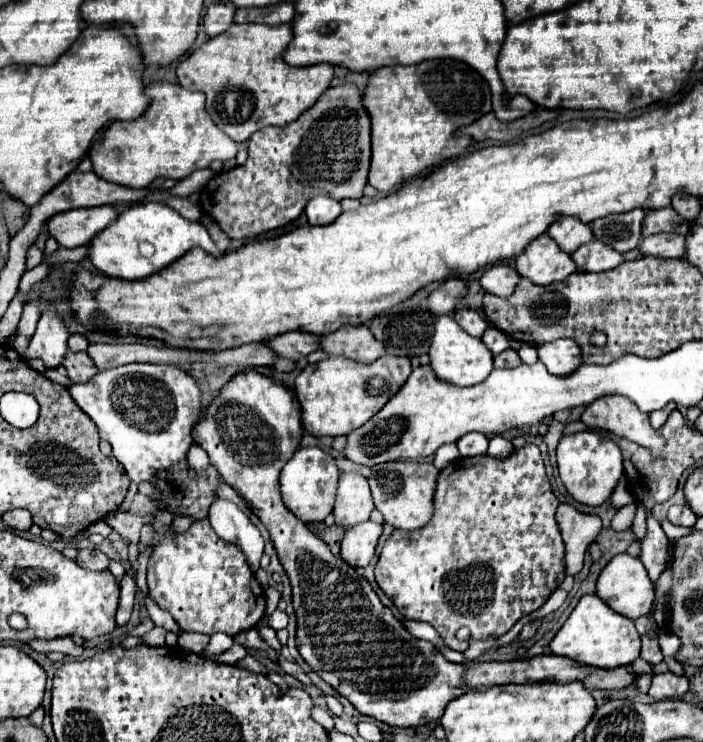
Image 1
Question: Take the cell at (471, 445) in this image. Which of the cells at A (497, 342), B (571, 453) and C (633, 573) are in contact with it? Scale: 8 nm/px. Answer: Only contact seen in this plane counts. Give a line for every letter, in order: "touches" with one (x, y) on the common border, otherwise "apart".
A: apart
B: apart
C: apart

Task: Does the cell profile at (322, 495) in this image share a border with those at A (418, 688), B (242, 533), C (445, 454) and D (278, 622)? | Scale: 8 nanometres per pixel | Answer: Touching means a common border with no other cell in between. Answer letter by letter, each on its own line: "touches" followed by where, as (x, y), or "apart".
A: touches (280, 491)
B: apart
C: apart
D: apart

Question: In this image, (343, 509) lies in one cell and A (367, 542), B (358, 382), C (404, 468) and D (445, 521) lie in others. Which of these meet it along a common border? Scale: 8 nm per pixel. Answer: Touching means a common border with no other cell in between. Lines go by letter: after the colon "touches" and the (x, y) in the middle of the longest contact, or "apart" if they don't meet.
A: touches (356, 523)
B: apart
C: touches (370, 493)
D: apart

